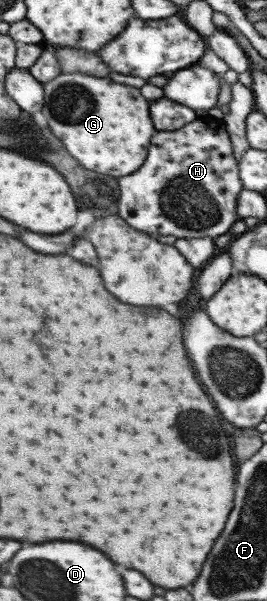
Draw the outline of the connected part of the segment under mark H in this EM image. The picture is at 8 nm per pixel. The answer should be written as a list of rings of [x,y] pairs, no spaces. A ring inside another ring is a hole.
[[[198,116],[177,130],[157,132],[147,149],[147,157],[141,167],[133,173],[113,179],[119,189],[116,215],[129,227],[149,235],[173,235],[176,239],[197,239],[198,237],[211,237],[230,232],[230,227],[239,219],[236,214],[236,201],[238,193],[242,190],[238,167],[232,154],[229,137],[225,132],[223,122],[215,120],[215,125],[205,125]]]

